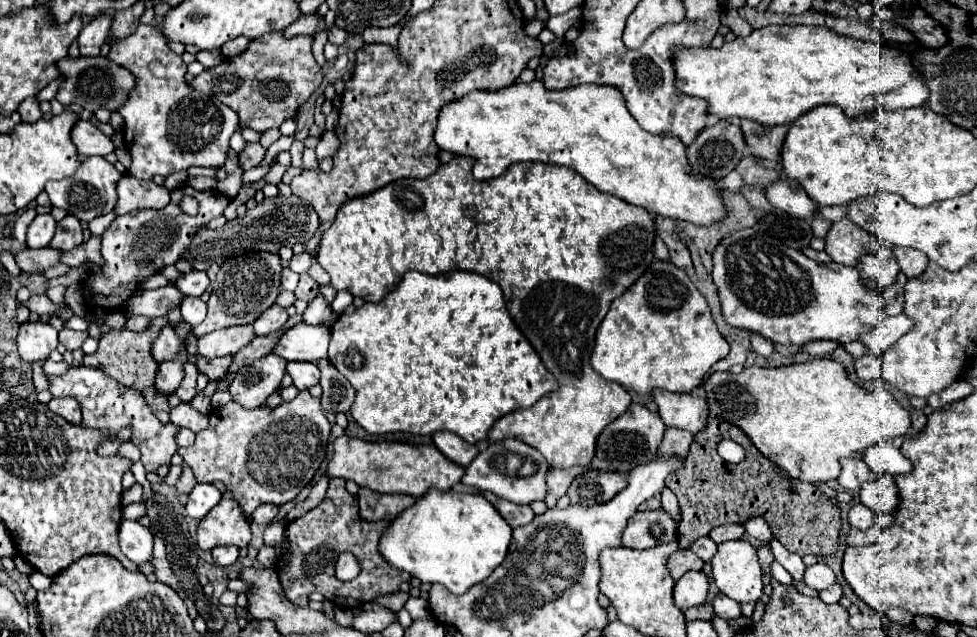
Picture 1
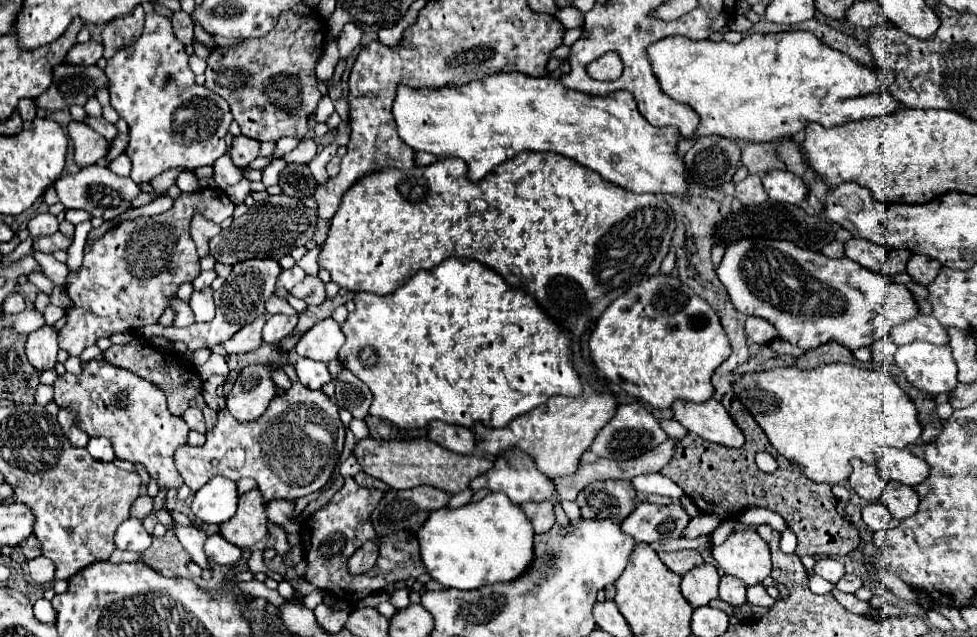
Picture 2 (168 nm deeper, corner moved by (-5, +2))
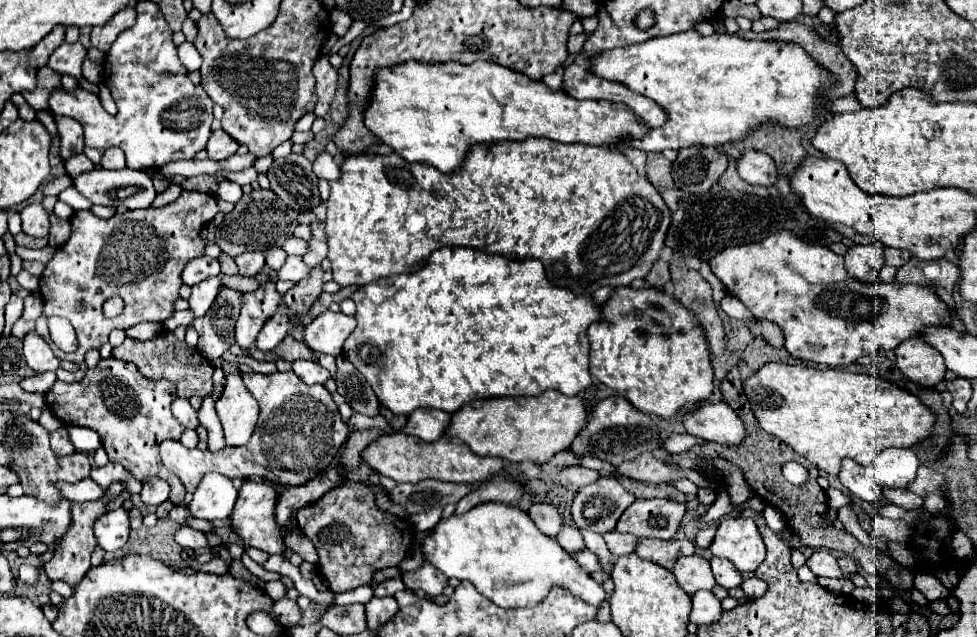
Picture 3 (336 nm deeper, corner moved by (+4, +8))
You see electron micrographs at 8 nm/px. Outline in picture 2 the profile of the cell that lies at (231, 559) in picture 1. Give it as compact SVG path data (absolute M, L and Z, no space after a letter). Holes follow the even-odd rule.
M211 535L205 543L205 553L209 561L219 565L235 565L241 559L241 549L225 541L221 535Z

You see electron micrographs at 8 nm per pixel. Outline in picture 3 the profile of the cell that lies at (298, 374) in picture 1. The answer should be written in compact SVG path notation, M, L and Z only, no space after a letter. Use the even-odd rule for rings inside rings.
M298 359L294 361L294 373L308 385L314 385L314 383L324 383L328 377L330 377L330 371L324 369L320 363L316 361L304 361L304 359Z

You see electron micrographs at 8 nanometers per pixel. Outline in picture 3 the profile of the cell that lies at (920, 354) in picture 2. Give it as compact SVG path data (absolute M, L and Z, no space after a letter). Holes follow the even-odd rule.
M904 341L894 353L896 365L906 379L922 387L934 387L944 379L944 357L926 341Z

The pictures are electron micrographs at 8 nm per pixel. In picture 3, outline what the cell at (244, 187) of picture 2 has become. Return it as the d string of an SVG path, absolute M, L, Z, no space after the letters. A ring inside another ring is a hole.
M226 181L226 183L218 189L218 195L220 195L224 201L238 203L240 197L242 197L242 189L240 189L240 185L236 185L236 183L232 183L232 181Z

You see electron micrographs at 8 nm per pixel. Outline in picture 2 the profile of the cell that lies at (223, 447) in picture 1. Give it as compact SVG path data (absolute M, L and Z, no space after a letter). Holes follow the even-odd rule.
M293 383L289 391L275 395L267 411L255 421L241 423L227 409L221 409L215 429L205 433L205 445L179 447L175 451L175 465L185 485L193 491L199 491L217 475L233 481L253 477L265 501L295 501L319 491L339 461L345 427L337 411L337 405L323 391L311 391L301 383Z

